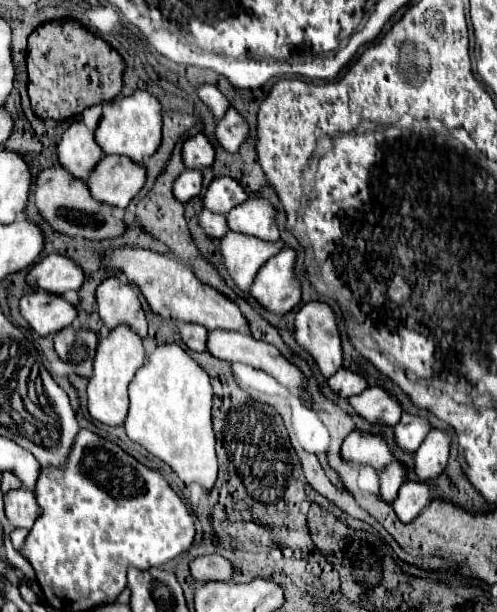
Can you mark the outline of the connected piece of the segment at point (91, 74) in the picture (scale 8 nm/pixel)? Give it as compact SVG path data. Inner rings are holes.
M65 18L45 22L31 34L27 72L33 112L43 120L65 120L89 106L113 100L123 88L125 60L107 40L87 30L81 22Z

